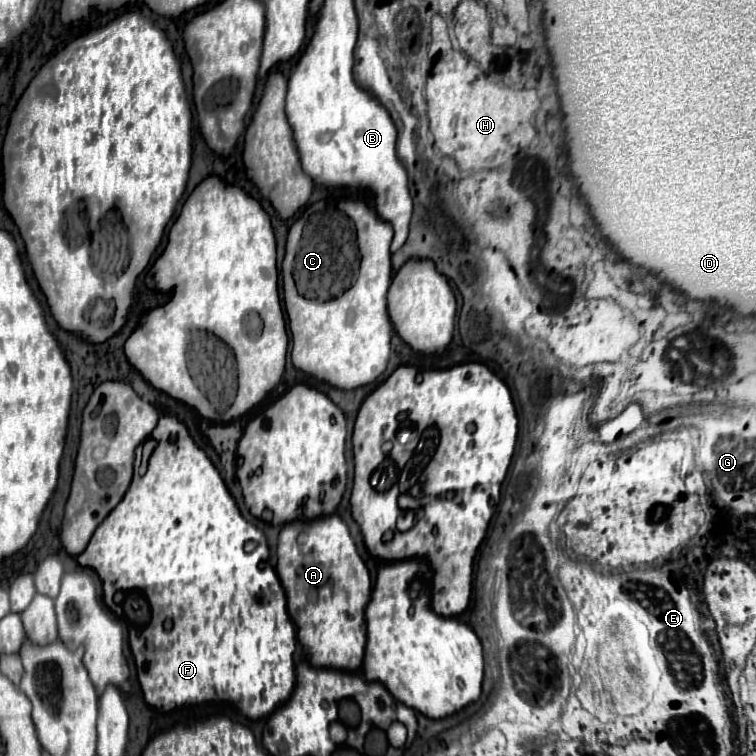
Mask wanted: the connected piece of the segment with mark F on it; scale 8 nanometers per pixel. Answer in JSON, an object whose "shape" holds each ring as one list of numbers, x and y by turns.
{"shape":[[162,415,160,417,160,421,158,421,158,425,156,425,156,429,152,431,152,439,156,439,156,443,158,443,158,447,154,449,154,453,152,453,152,457,150,457,150,467,148,467,148,471,146,471,146,475,144,477,138,477,132,485,130,485,130,489,128,489,128,493,124,495,124,499,112,509,112,513,104,519,104,523,94,531,94,535,92,535,92,539,90,539,90,543,88,543,88,547,84,549,84,553,80,553,76,559,78,559,78,563,82,565,82,567,88,567,88,569,94,569,96,573,98,573,98,577,100,577,100,581,102,581,102,591,104,591,104,603,106,603,106,607,114,613,114,615,120,615,122,619,124,619,124,615,122,615,122,605,120,603,116,603,116,593,118,591,132,591,132,589,136,589,136,591,146,591,146,599,150,599,150,605,152,605,152,617,150,617,150,623,138,633,138,635,132,635,132,637,138,637,138,639,130,639,130,649,132,649,132,655,134,655,134,659,136,659,136,669,138,669,138,681,140,681,140,685,142,685,142,693,144,693,144,699,146,699,146,703,150,705,150,707,154,707,154,709,162,709,162,711,170,711,170,709,176,709,176,707,182,707,182,705,188,705,188,703,206,703,206,701,216,701,216,699,228,699,228,701,232,701,232,703,242,703,242,715,246,715,248,719,252,719,252,721,258,721,258,719,262,719,262,717,268,717,270,713,274,713,290,695,292,695,292,691,294,691,294,679,296,679,296,671,294,671,294,651,296,651,296,631,294,631,294,623,290,621,290,615,288,615,287,606,286,606,286,595,284,595,284,589,282,589,282,585,280,585,280,579,278,579,278,575,276,575,276,571,266,563,266,559,268,559,268,547,266,547,266,537,264,537,264,533,260,531,260,529,256,529,252,523,248,523,242,515,240,515,240,511,238,511,238,507,236,507,236,503,234,503,234,499,232,499,232,495,228,493,228,489,226,489,226,485,224,485,224,481,222,481,222,477,220,477,220,473,216,471,216,467,212,465,212,461,208,459,208,455,202,451,202,449,198,449,196,445,194,445,194,441,192,441,192,437,188,435,188,429,176,419,176,417,168,417,168,415]]}

